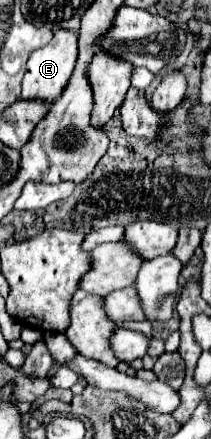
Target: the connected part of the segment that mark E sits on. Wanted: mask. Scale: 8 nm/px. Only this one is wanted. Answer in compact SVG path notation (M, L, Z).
M56 30L54 38L44 48L38 48L36 52L32 52L32 56L28 58L20 98L22 100L38 98L38 100L54 102L62 94L62 90L66 88L66 84L72 76L76 58L78 58L78 38L76 38L76 34L72 34L70 30Z

